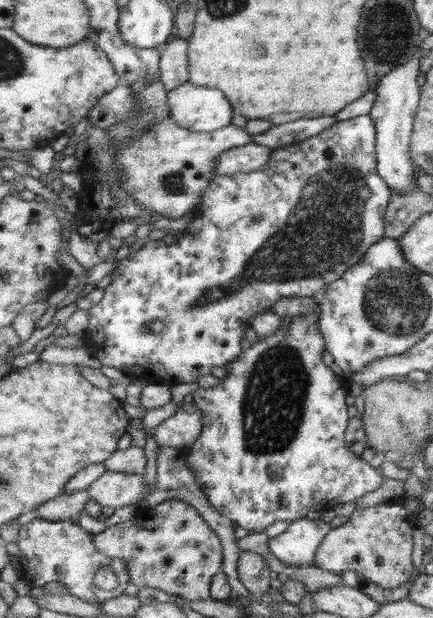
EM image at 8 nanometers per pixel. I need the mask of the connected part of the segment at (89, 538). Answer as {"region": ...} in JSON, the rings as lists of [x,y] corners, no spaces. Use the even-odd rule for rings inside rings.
{"region":[[[29,517],[23,520],[18,540],[21,551],[28,559],[25,581],[30,586],[41,587],[53,584],[53,581],[63,584],[67,593],[77,596],[87,602],[105,602],[123,595],[130,582],[128,565],[118,557],[105,555],[98,550],[94,535],[81,528],[71,520],[47,520],[39,517]],[[111,567],[119,577],[119,587],[115,591],[103,591],[95,585],[95,575],[99,569]]]}

